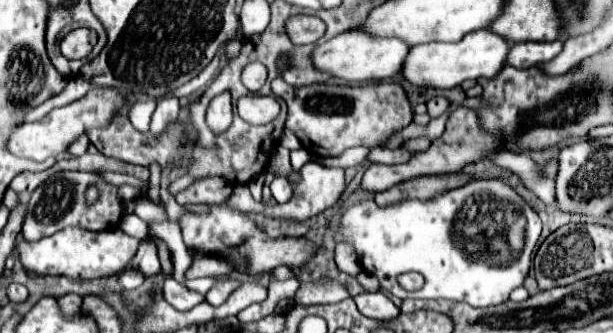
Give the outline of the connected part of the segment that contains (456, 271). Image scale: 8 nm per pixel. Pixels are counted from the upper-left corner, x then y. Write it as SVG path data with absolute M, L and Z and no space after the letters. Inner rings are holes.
M475 179L463 187L449 189L433 199L405 199L391 205L377 205L373 195L363 195L357 203L347 207L335 229L335 243L349 243L361 263L361 269L375 275L383 291L399 299L449 299L463 301L471 307L491 307L509 299L509 293L523 283L531 267L531 253L541 235L541 219L533 207L501 179ZM521 235L523 245L513 245L513 239ZM405 271L417 271L425 277L425 285L415 291L403 291L397 283L397 275Z

